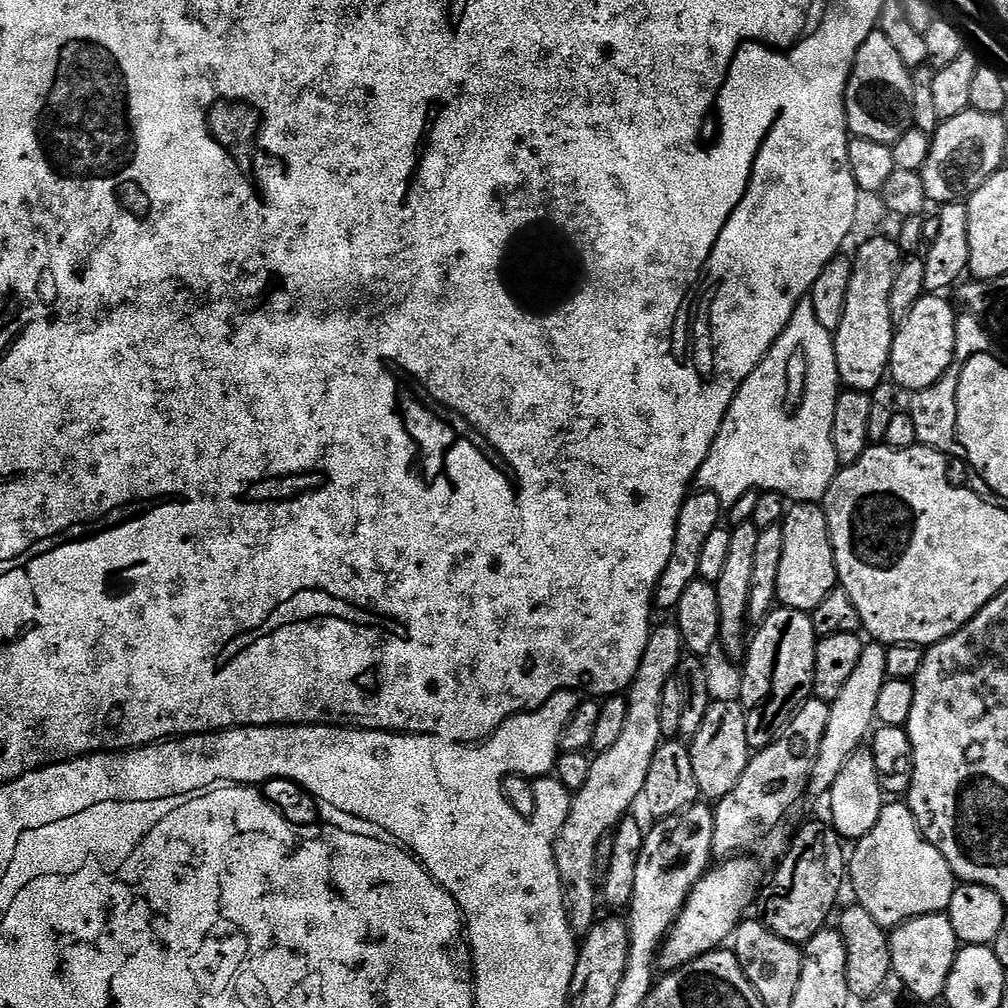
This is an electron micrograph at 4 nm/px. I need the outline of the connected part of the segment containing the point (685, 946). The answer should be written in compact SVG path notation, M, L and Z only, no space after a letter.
M728 858L717 863L696 883L660 949L658 964L661 969L680 968L708 952L717 951L723 945L720 943L735 933L736 925L745 919L747 912L744 911L748 908L748 899L756 888L756 864L744 859L748 858Z

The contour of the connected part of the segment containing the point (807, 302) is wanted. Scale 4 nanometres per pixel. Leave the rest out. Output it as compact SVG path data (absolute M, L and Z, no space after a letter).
M811 298L800 300L794 310L794 314L790 318L790 322L786 326L786 330L782 330L782 334L776 339L772 349L764 355L764 361L750 374L750 378L746 378L746 382L742 382L738 394L734 394L734 402L730 402L730 410L726 410L726 418L718 430L718 438L714 438L714 446L710 446L710 454L706 458L706 462L702 462L702 466L696 475L695 483L703 491L714 493L719 498L721 505L724 506L731 506L734 502L738 502L738 498L742 498L742 494L757 490L760 492L777 492L792 502L823 501L825 494L830 490L830 486L834 482L838 469L841 467L836 457L834 438L832 437L832 431L834 430L834 406L836 405L836 400L840 397L841 391L842 385L840 375L838 374L836 342L833 333L825 330L822 322L818 322L818 314L814 314L814 302Z

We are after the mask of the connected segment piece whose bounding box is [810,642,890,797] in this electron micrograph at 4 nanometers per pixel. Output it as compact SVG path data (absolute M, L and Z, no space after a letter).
M879 642L865 643L862 658L858 658L858 666L854 674L850 674L846 686L842 689L842 694L838 694L838 698L831 701L830 722L826 726L826 734L822 738L822 746L818 750L818 758L812 771L811 795L822 795L823 797L831 793L834 778L842 774L842 766L846 766L850 754L854 754L856 749L865 743L869 733L873 731L877 723L878 694L884 683L890 678L886 670L887 653L888 648Z

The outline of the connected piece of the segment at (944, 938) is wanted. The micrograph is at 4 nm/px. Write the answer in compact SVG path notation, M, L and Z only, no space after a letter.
M932 912L929 916L913 916L890 932L890 954L895 976L902 978L907 995L920 1000L939 1001L946 990L956 953L962 945L954 934L954 926L946 914Z

